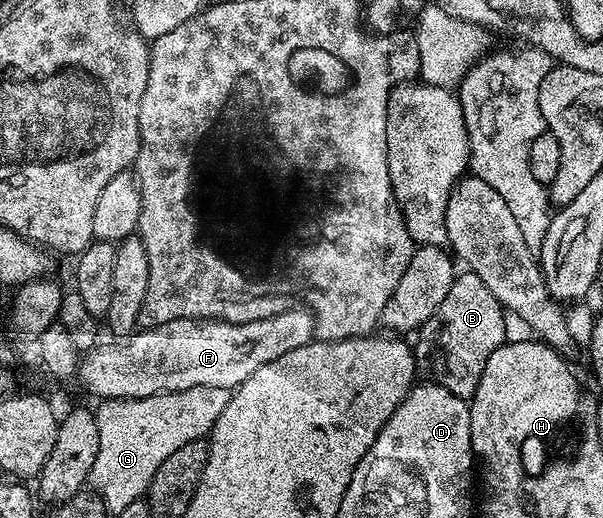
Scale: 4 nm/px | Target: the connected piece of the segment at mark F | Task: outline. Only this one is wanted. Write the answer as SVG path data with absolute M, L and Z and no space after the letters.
M295 306L299 308L287 308L284 312L279 312L276 316L267 316L256 318L253 320L246 320L244 324L233 324L225 320L170 320L164 324L159 324L156 328L143 328L136 331L134 334L128 335L122 342L115 342L119 344L103 344L90 349L86 353L87 356L78 361L77 379L92 392L93 395L99 396L103 400L144 400L150 396L159 396L163 392L180 392L181 390L189 390L193 386L213 386L214 388L226 388L234 390L239 385L245 382L245 378L249 378L249 374L253 374L253 370L261 370L261 366L265 366L269 362L273 362L281 354L285 354L289 350L297 350L297 346L305 346L312 343L315 336L315 318L310 311L303 306Z

